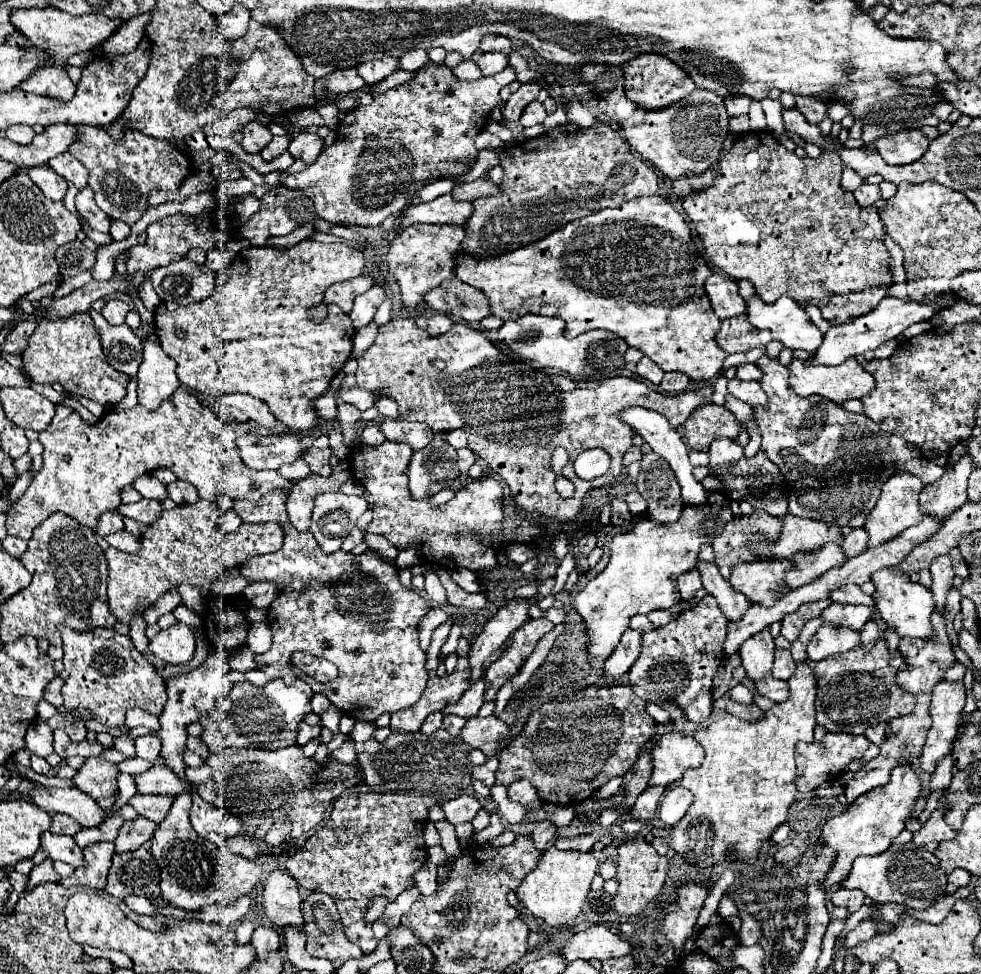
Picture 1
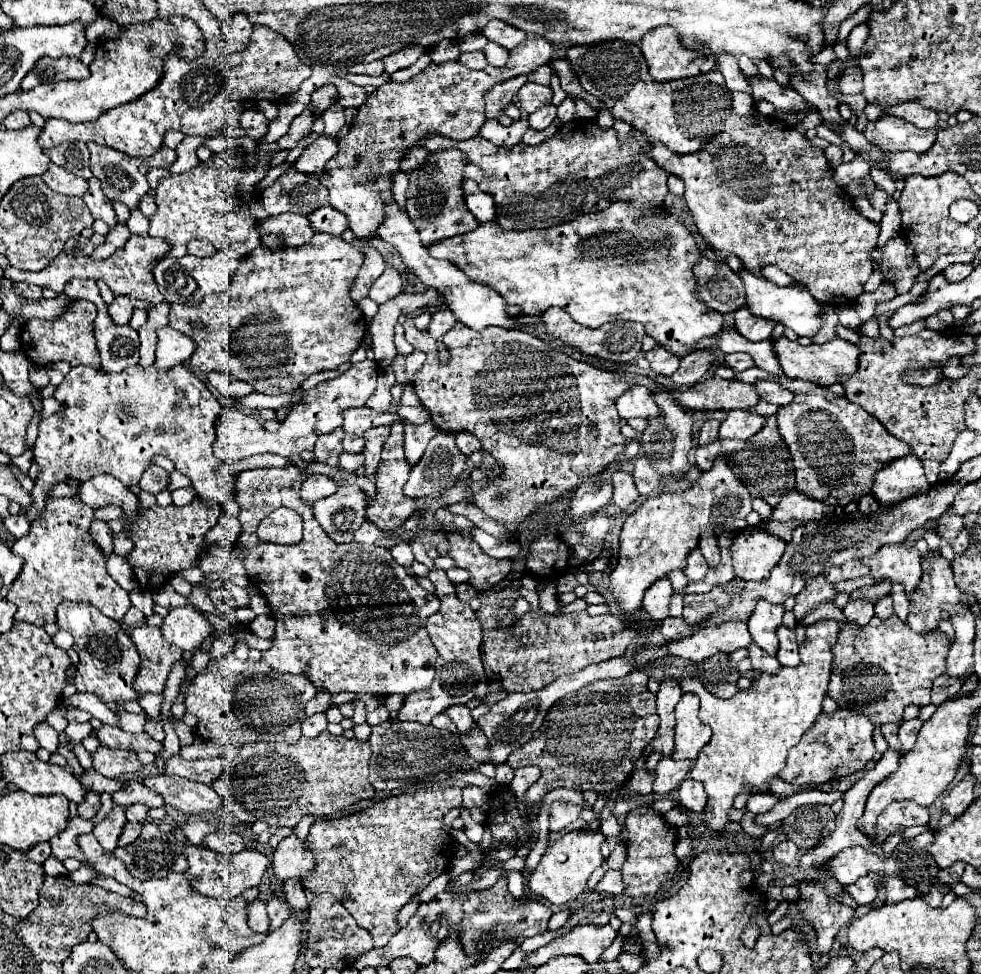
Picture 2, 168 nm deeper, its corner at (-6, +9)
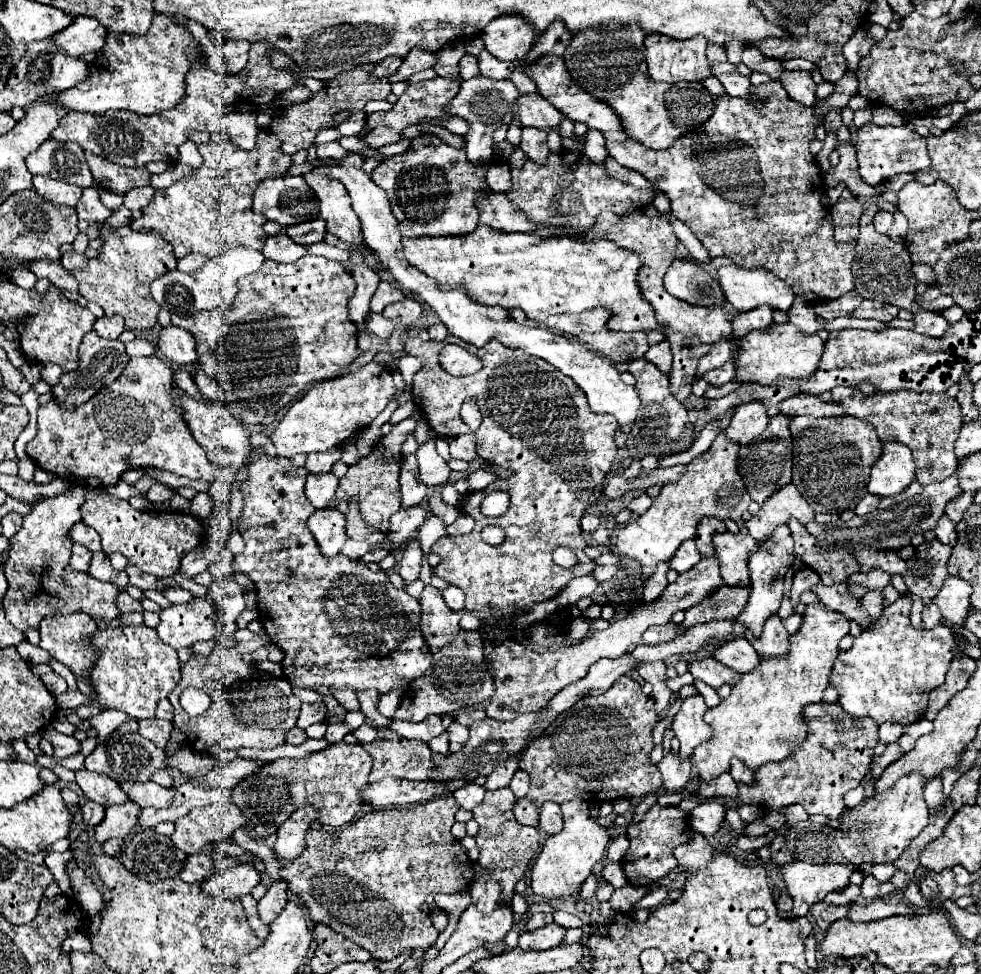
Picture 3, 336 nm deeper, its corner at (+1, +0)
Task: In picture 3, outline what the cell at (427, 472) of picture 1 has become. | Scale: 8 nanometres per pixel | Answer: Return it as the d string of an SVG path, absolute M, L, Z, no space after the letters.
M410 506L410 508L400 508L392 520L390 520L390 532L388 540L392 542L392 548L398 548L402 542L410 540L412 534L424 524L426 520L426 508L424 506Z

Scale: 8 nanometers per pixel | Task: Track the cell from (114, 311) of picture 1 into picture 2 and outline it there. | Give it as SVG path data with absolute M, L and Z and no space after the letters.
M115 297L115 301L107 307L113 323L117 325L127 325L131 315L133 315L133 305L129 297Z

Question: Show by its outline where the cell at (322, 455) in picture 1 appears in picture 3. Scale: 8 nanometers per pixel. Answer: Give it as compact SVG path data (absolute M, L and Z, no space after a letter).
M330 448L328 452L314 452L308 454L306 468L312 474L326 474L332 470L332 464L341 459L341 452L338 448Z

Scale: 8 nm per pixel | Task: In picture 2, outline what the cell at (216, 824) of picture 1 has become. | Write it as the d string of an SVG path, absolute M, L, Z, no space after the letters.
M157 773L141 777L143 785L151 791L159 793L165 801L165 807L173 807L187 815L205 815L205 813L217 813L223 807L223 801L215 793L211 785L187 781L177 775Z

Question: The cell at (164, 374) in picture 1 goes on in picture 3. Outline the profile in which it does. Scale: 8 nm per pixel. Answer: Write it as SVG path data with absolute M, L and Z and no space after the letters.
M166 326L160 330L158 350L174 366L190 366L196 362L194 336L178 326Z

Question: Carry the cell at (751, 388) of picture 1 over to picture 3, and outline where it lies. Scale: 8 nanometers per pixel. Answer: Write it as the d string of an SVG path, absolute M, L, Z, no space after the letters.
M796 394L792 398L786 398L780 402L780 412L786 416L798 416L798 414L808 414L808 416L844 416L842 408L834 402L824 402L820 396L806 396L806 394Z

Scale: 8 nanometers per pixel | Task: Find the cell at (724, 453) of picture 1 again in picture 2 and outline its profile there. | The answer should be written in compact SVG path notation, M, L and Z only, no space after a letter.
M735 409L727 413L727 419L721 423L719 439L749 439L765 423L765 417L745 409Z

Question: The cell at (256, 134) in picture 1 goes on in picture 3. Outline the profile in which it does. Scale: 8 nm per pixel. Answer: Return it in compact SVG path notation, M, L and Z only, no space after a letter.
M232 112L226 116L226 130L232 138L232 144L238 148L250 150L256 144L256 136L260 128L256 126L256 116L248 112Z

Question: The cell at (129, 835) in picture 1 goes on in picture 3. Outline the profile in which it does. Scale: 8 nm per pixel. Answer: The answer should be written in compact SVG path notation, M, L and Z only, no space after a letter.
M112 838L112 840L108 840L108 842L102 844L102 850L104 850L104 854L108 854L108 856L118 856L118 854L122 852L124 844L126 844L124 838Z

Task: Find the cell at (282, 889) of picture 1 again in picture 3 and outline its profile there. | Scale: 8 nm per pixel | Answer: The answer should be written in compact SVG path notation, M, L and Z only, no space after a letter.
M300 808L294 812L294 816L290 816L278 830L276 830L276 846L274 846L274 854L282 864L288 864L292 860L296 860L304 848L306 848L306 830L310 826L310 822L316 820L316 814L312 812L312 808Z

